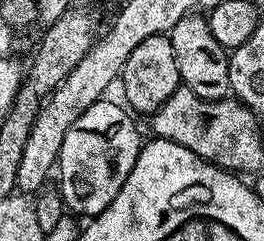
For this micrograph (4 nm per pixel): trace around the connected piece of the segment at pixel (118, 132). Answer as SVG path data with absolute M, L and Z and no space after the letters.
M107 101L94 102L79 117L77 124L73 124L73 128L69 128L69 132L65 132L65 144L61 144L57 163L59 194L63 197L64 204L68 206L66 209L75 216L82 216L81 214L94 216L105 208L109 208L113 196L117 196L117 192L121 192L121 184L125 184L129 172L133 172L133 164L139 155L141 137L139 138L139 130L135 127L134 120L136 121L136 119L122 105L119 107L117 103Z

